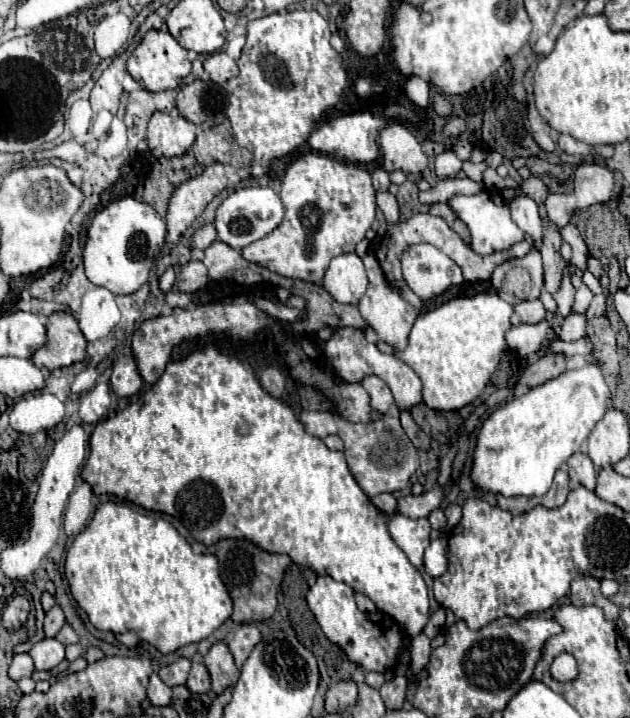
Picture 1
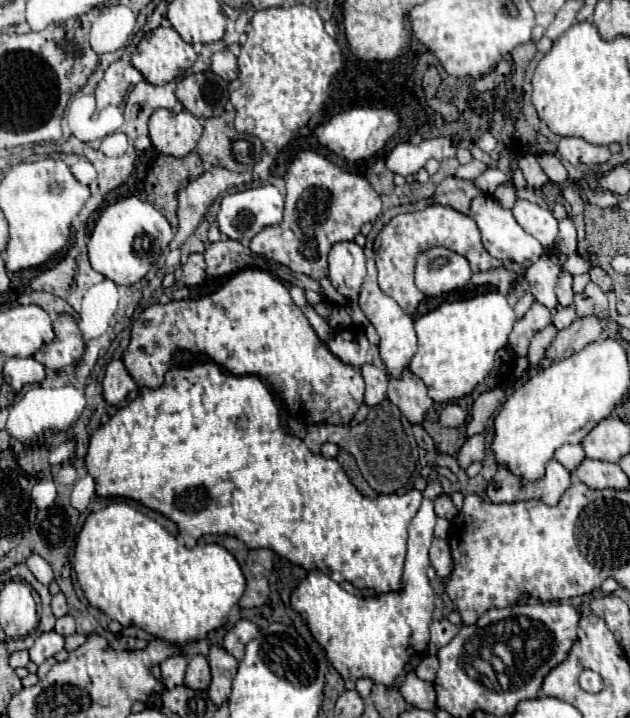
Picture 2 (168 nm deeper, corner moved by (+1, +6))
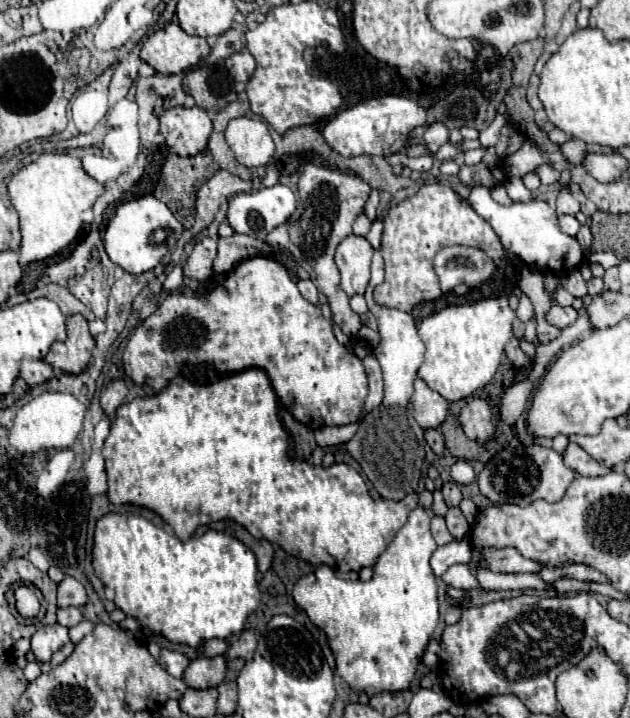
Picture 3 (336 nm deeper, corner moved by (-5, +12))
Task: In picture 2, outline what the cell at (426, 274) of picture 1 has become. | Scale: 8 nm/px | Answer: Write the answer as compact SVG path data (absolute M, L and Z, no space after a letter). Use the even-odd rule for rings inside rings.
M428 248L414 262L414 280L424 296L440 296L464 288L470 276L468 260L448 248Z

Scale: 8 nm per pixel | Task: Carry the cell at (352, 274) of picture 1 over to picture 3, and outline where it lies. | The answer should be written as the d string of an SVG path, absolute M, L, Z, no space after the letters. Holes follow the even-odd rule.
M350 234L336 248L336 266L340 270L340 286L348 296L364 294L370 280L372 246L366 238Z

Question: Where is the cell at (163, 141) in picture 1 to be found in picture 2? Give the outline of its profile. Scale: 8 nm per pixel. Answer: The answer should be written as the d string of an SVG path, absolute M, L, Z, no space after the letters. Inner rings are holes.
M156 110L150 116L150 140L160 154L170 154L176 158L186 156L196 148L198 138L202 136L200 120L190 112L172 112Z

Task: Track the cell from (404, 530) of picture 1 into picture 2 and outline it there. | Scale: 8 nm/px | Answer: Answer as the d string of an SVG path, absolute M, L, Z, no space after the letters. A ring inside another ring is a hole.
M424 500L416 516L408 526L408 554L404 566L404 590L398 594L382 594L368 598L346 596L330 576L320 570L312 570L304 582L292 594L292 608L306 618L308 628L316 642L326 650L330 664L342 674L342 678L358 680L362 676L380 684L394 684L396 676L404 670L404 664L428 646L428 626L434 612L434 592L428 584L426 570L430 566L428 550L434 540L434 500Z

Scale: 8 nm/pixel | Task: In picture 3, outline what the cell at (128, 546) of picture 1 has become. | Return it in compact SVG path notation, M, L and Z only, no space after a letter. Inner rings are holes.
M106 514L98 520L92 564L100 580L116 592L116 606L124 614L138 618L142 626L164 636L168 642L192 648L198 648L212 638L230 638L232 634L242 632L246 618L258 608L262 596L256 556L240 540L218 530L208 530L198 538L180 542L176 536L134 514Z

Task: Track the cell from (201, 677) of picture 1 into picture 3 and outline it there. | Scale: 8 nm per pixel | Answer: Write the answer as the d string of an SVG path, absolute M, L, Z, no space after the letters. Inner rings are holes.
M214 656L214 658L196 658L190 662L190 666L184 672L184 682L190 688L206 690L216 688L226 676L226 658Z

